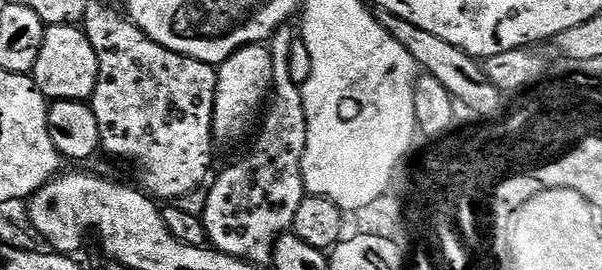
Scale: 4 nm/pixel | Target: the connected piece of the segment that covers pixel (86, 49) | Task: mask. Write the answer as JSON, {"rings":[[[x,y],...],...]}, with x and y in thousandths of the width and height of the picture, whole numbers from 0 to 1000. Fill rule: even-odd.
{"rings":[[[121,85],[83,93],[76,104],[65,219],[58,219],[58,248],[51,274],[56,315],[65,322],[76,367],[146,378],[161,319],[163,278],[161,207],[141,137],[140,104]]]}

